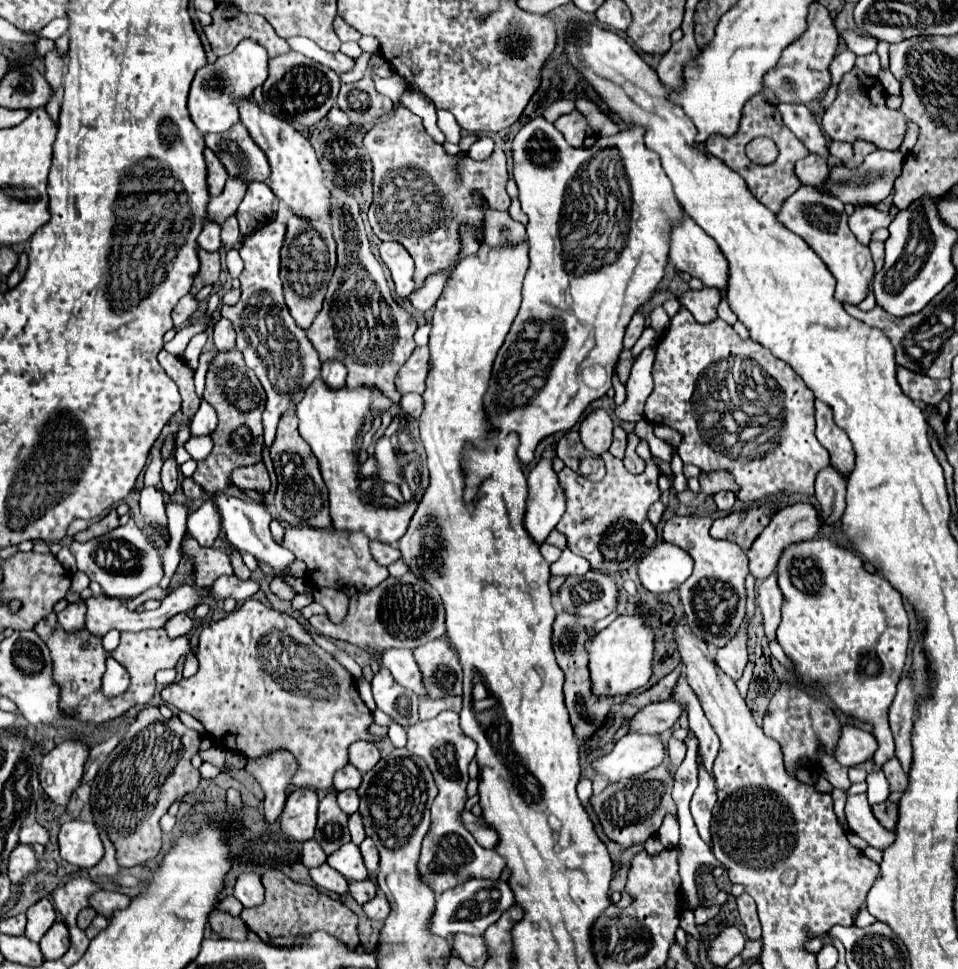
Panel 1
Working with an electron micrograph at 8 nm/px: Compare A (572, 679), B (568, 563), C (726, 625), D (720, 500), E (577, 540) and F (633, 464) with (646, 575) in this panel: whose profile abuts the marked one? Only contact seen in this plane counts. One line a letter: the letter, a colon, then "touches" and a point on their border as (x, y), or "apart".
A: apart
B: apart
C: touches (690, 557)
D: apart
E: touches (647, 552)
F: apart

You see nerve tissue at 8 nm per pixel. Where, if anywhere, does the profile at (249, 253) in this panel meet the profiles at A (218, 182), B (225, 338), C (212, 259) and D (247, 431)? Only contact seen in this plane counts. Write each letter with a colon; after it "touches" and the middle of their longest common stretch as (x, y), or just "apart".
A: apart
B: touches (232, 327)
C: apart
D: touches (261, 386)

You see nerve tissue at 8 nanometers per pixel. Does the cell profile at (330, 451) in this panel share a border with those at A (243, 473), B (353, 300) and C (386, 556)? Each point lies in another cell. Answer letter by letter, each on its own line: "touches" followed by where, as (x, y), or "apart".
A: apart
B: touches (373, 386)
C: touches (383, 542)

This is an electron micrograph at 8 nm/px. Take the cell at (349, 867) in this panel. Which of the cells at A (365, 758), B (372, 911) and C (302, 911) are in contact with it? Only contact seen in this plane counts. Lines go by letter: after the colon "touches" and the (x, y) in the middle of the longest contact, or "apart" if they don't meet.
A: apart
B: apart
C: apart

